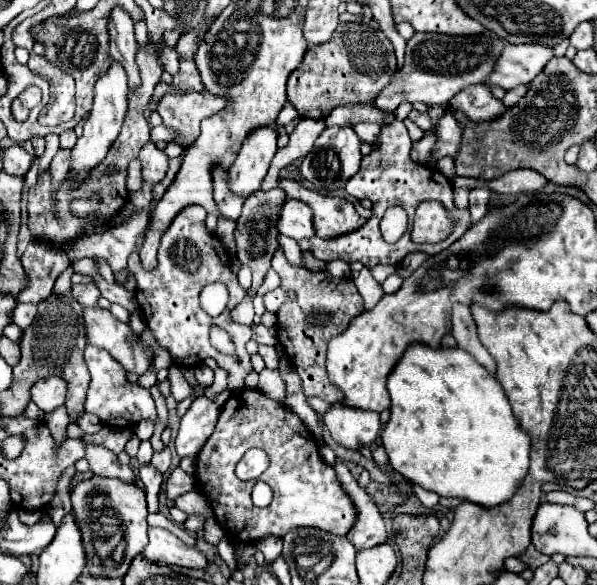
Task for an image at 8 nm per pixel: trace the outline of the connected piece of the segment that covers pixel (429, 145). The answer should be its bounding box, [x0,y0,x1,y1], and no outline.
[410,130,434,164]

